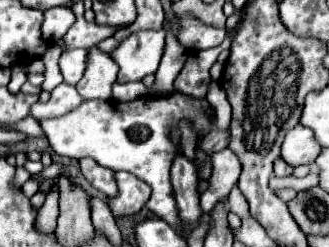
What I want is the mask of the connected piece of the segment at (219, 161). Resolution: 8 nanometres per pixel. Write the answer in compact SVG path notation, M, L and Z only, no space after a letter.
M221 150L209 156L209 162L213 166L213 174L207 180L207 190L201 192L201 208L203 212L211 212L211 208L219 202L219 200L227 200L229 190L237 184L239 172L241 172L241 164L237 160L237 156L231 150Z

